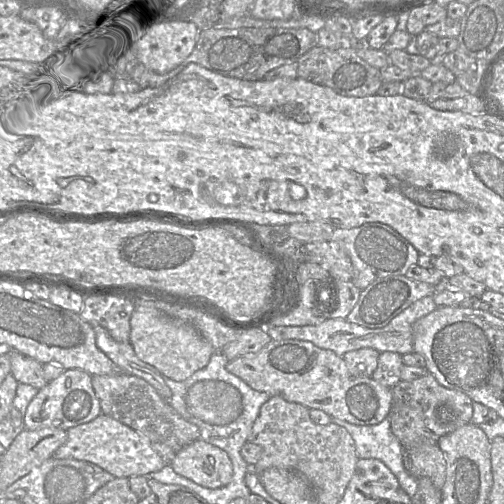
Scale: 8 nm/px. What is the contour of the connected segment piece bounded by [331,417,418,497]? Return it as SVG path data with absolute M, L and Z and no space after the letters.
M335 417L331 420L350 433L358 458L375 458L382 461L397 478L403 491L410 497L415 495L418 479L409 474L404 467L404 450L391 431L388 417L374 425L356 425Z

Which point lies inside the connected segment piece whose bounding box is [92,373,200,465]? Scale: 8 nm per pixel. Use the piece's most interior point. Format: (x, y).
(131, 400)

